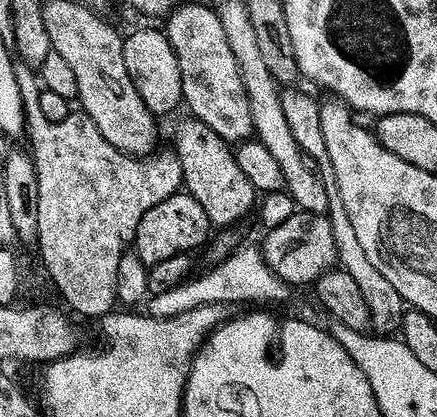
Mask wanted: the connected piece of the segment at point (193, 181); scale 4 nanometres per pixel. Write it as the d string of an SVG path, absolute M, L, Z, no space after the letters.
M185 117L173 135L171 147L179 157L184 190L199 201L214 228L228 228L233 225L229 223L235 222L240 215L248 211L250 214L254 210L255 192L251 181L243 177L243 169L239 169L234 148L222 140L215 130L199 119Z

